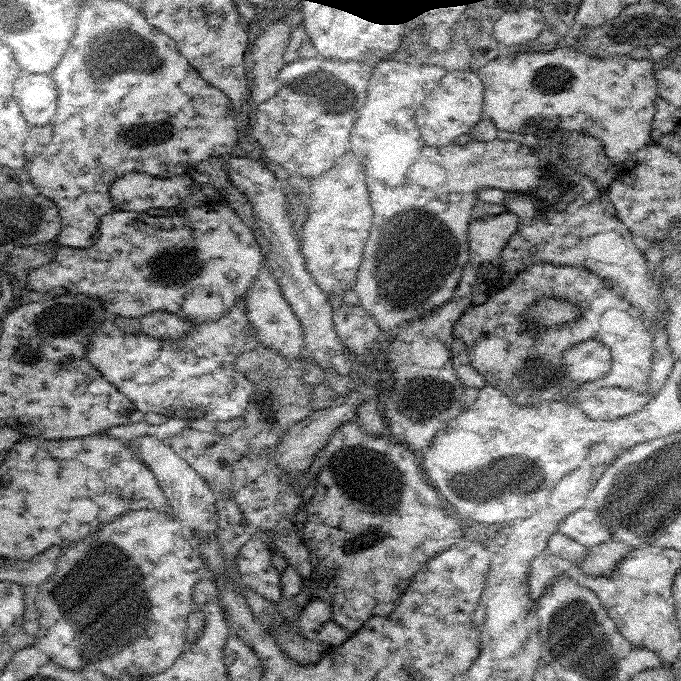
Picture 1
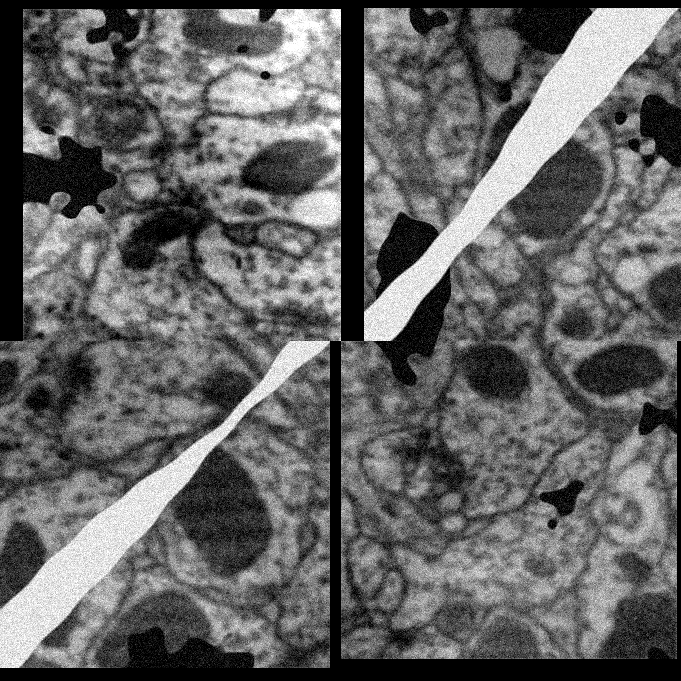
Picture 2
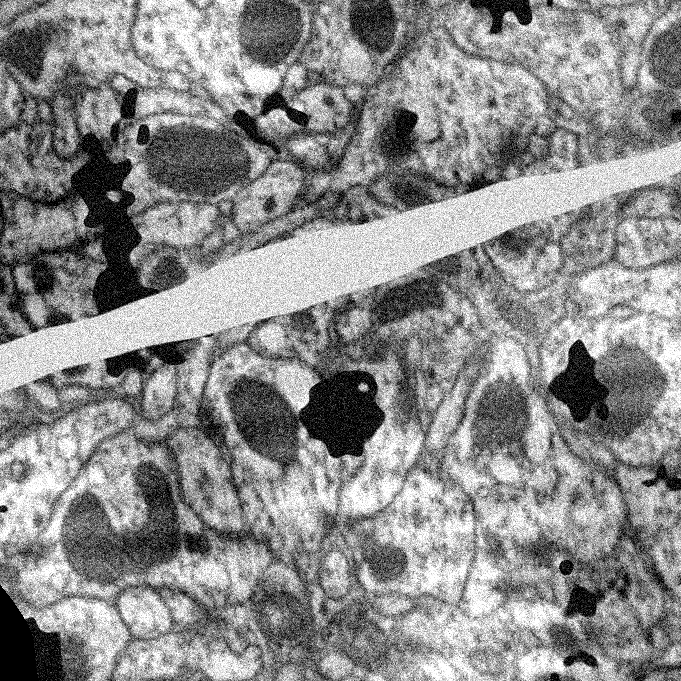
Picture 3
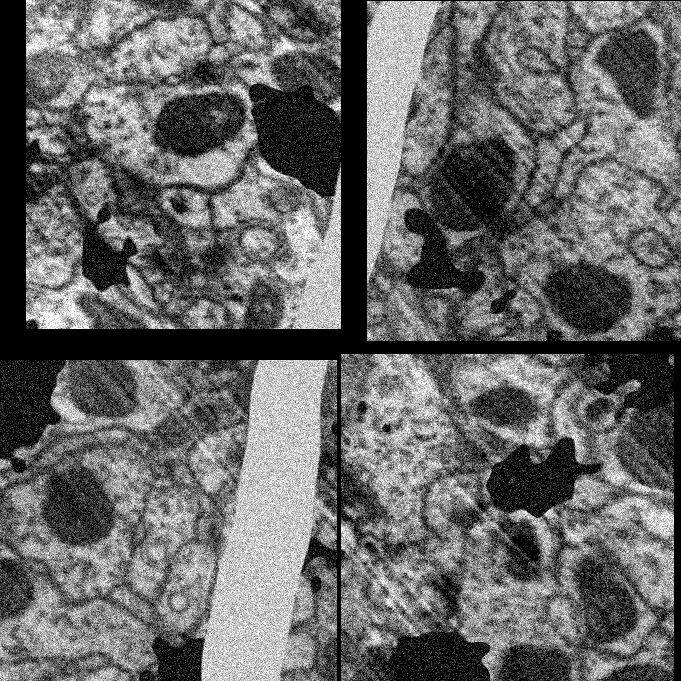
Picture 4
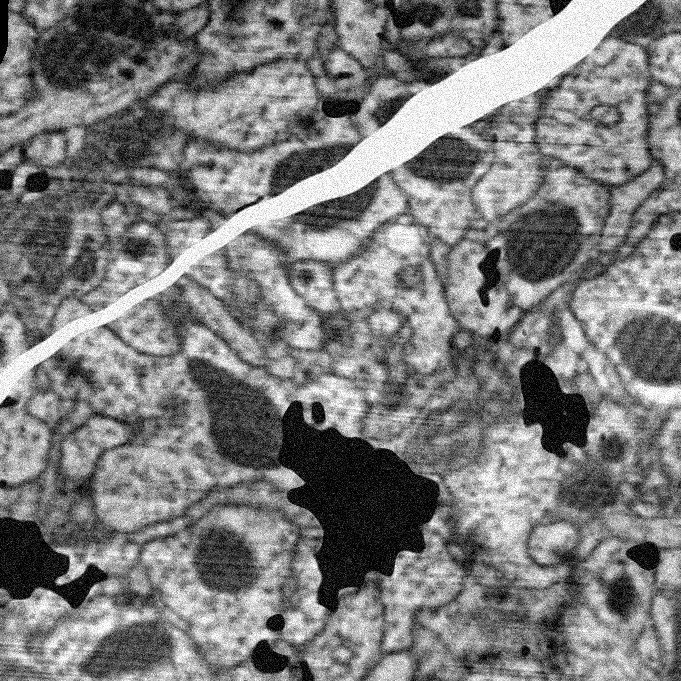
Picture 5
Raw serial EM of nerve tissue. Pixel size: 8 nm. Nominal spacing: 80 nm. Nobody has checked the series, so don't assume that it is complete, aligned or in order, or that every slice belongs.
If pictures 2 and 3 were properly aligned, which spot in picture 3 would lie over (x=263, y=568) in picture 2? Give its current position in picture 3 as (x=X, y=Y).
(x=654, y=347)

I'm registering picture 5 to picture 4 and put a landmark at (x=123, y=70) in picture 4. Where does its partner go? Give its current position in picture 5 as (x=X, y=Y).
(x=225, y=125)

